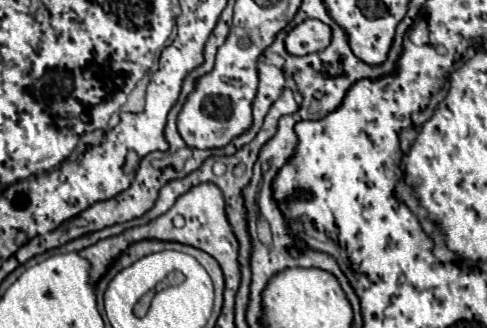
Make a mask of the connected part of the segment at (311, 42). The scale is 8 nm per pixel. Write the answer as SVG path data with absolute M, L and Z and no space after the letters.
M304 20L286 36L286 50L294 56L320 52L330 44L330 28L320 20Z

